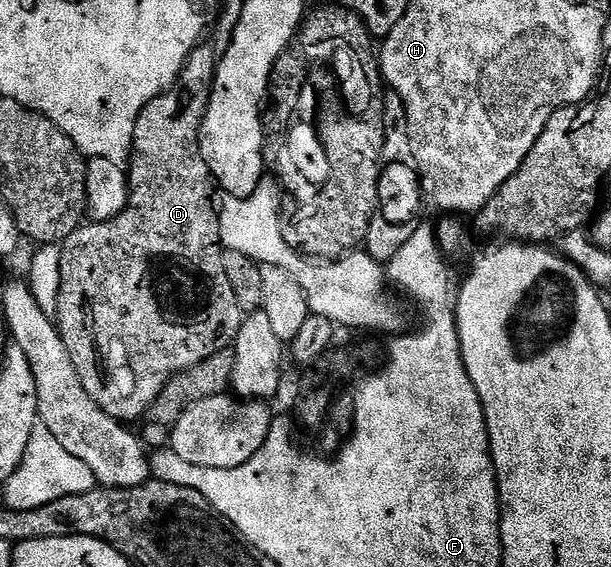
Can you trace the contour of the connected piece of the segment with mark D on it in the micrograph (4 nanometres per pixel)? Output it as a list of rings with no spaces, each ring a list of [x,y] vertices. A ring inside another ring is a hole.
[[[207,41],[199,42],[194,52],[188,57],[184,69],[178,75],[170,88],[160,93],[140,113],[136,121],[134,134],[134,148],[130,150],[128,176],[130,187],[129,203],[112,220],[102,222],[87,222],[77,227],[70,236],[60,244],[62,256],[60,257],[60,297],[58,298],[58,313],[56,322],[58,330],[62,332],[62,340],[68,349],[68,357],[72,357],[72,365],[76,365],[76,373],[80,377],[80,385],[84,385],[84,393],[108,413],[108,417],[117,419],[123,425],[133,424],[133,419],[145,416],[154,403],[154,396],[161,393],[168,385],[173,375],[192,369],[192,365],[200,365],[208,357],[216,353],[233,348],[237,339],[244,312],[242,306],[236,301],[236,293],[232,293],[232,285],[228,282],[228,273],[224,273],[224,248],[220,235],[220,221],[216,206],[216,184],[214,176],[208,169],[208,161],[204,161],[202,152],[202,122],[208,109],[208,101],[212,97],[214,78],[218,72],[219,52]]]

